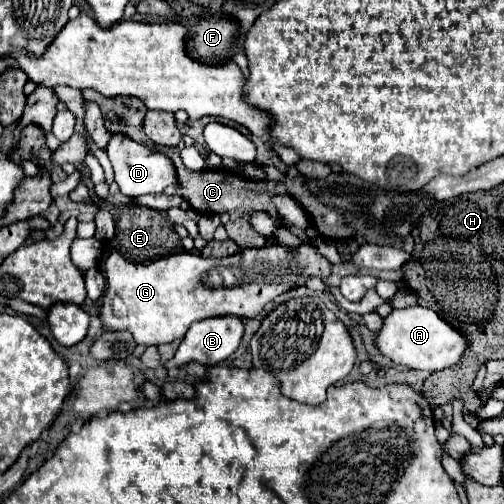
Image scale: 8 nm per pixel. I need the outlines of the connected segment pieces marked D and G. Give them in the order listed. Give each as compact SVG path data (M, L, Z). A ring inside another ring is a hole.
M114 134L106 152L116 174L116 184L120 186L120 192L126 196L136 198L142 194L156 194L156 192L164 192L166 186L176 184L176 170L168 156L146 148L144 144L138 144L124 134Z
M308 242L300 246L298 254L290 254L284 246L266 244L258 250L242 250L236 256L216 260L202 258L200 254L176 252L160 260L148 260L144 264L132 264L124 260L116 250L104 262L106 290L100 304L102 332L128 330L136 344L166 344L182 340L188 326L196 320L212 316L240 316L254 318L262 312L264 304L278 294L302 286L308 276L320 276L326 280L330 276L330 262ZM240 270L240 272L236 272ZM218 274L238 274L238 282L224 282L212 286L208 276Z

